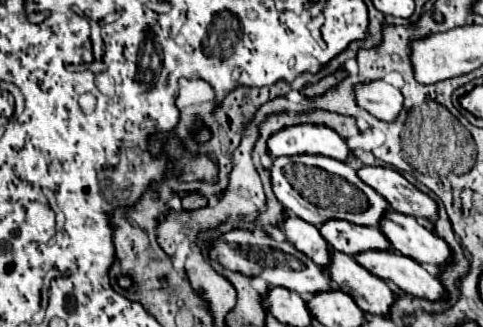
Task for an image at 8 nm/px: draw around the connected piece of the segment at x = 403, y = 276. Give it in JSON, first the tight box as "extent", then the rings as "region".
{"extent":[357,251,445,301],"region":[[[365,251],[357,255],[357,263],[383,281],[395,283],[413,297],[427,301],[439,301],[445,297],[445,287],[439,277],[429,275],[417,261],[401,253]]]}

